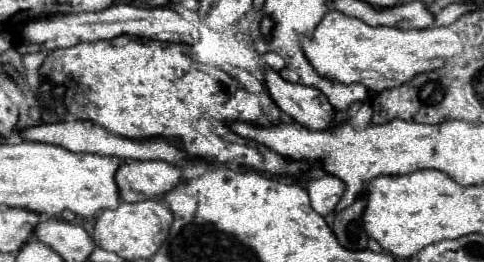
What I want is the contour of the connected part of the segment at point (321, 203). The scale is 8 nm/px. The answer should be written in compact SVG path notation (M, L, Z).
M327 174L323 178L313 178L307 184L307 194L311 198L311 206L321 216L327 216L329 212L335 210L343 192L345 192L343 180L337 176L331 176L331 174Z

